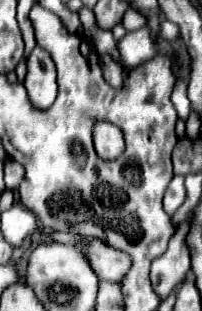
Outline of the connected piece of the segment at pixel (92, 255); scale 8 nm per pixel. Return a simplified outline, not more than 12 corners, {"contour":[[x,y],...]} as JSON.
{"contour":[[93,239],[85,255],[97,277],[121,281],[129,257]]}

